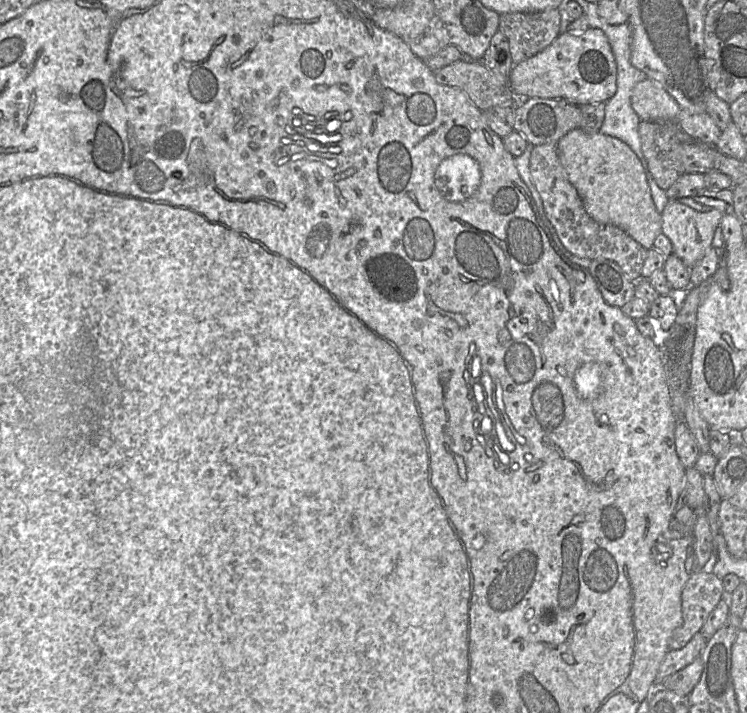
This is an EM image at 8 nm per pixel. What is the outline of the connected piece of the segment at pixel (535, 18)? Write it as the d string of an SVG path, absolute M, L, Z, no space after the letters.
M557 8L539 12L514 12L499 16L499 30L509 42L514 65L534 56L560 34Z

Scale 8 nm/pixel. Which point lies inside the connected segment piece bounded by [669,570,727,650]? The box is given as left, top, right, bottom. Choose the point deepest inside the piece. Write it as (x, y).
(702, 592)

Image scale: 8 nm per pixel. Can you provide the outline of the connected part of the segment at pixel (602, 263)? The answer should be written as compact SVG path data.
M595 259L588 268L604 301L611 306L622 307L635 297L635 286L613 261Z

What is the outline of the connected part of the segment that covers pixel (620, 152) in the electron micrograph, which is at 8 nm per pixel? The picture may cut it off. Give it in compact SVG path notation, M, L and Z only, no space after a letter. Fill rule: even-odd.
M575 128L557 142L557 152L589 216L599 223L619 227L645 249L653 248L655 238L662 232L662 217L656 210L642 164L633 150L616 137Z

